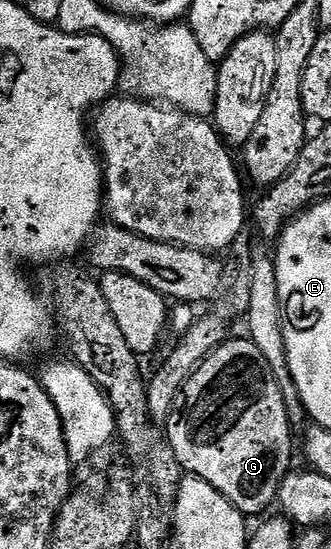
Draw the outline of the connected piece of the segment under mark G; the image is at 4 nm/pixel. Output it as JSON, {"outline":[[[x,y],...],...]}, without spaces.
{"outline":[[[242,338],[242,340],[233,339],[226,339],[224,344],[219,345],[195,370],[195,374],[191,374],[191,378],[181,388],[181,392],[175,398],[175,406],[171,410],[167,421],[167,439],[175,458],[179,462],[182,473],[197,476],[203,482],[215,486],[215,490],[219,490],[219,494],[223,494],[223,498],[227,498],[227,502],[235,505],[241,511],[242,516],[252,518],[252,516],[259,515],[269,503],[272,505],[276,501],[279,486],[283,482],[283,478],[289,475],[291,471],[289,463],[293,460],[294,429],[289,423],[287,406],[283,402],[283,394],[279,390],[279,382],[275,382],[275,378],[267,366],[263,354],[259,354],[259,350],[253,345],[252,340],[248,338]]]}

